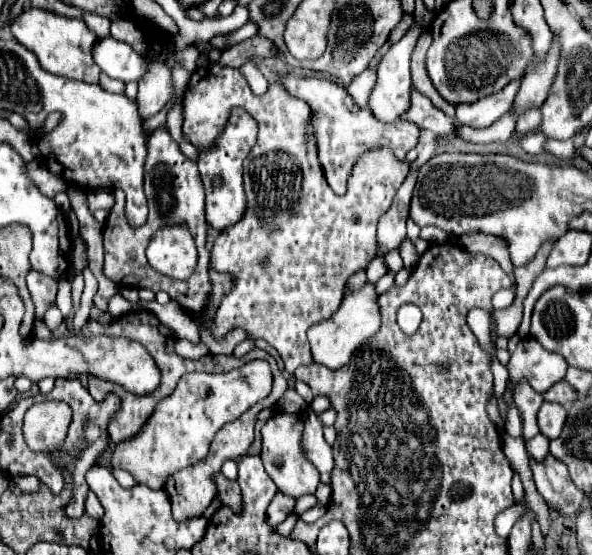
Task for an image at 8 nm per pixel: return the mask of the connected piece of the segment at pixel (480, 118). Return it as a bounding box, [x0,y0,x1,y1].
[457,79,521,129]

